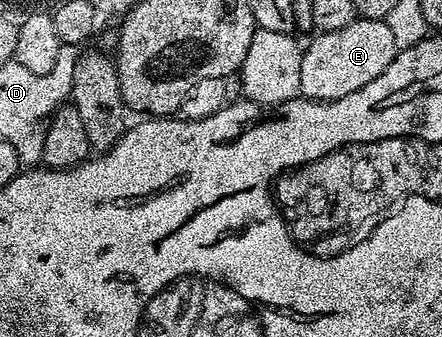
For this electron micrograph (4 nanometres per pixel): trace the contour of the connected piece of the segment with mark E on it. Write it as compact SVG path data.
M357 17L343 29L321 31L315 37L309 47L303 48L300 95L305 99L337 99L362 89L362 85L370 85L394 61L398 50L394 33L390 33L390 25L383 19Z

